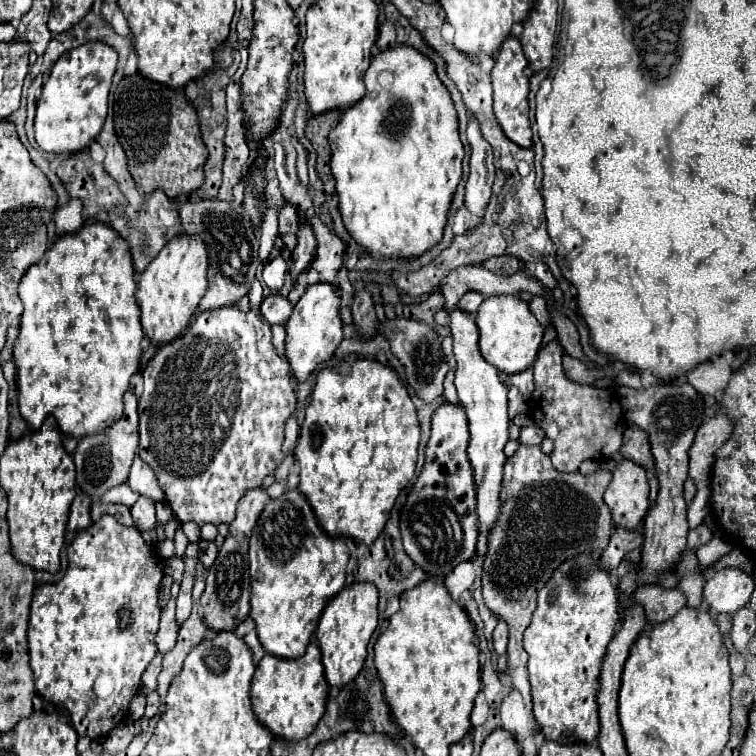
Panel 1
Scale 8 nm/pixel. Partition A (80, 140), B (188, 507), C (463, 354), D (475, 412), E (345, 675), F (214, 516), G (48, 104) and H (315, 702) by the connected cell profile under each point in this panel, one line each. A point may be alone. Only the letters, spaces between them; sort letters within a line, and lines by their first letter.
A G
B F
C D
E
H

